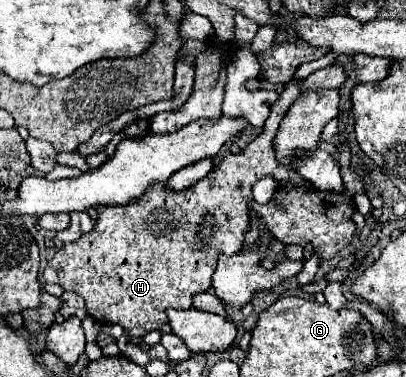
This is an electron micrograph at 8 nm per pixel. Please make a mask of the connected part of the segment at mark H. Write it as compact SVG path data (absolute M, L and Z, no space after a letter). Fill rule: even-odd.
M291 81L271 107L263 131L245 151L225 155L223 163L199 183L185 191L167 191L161 183L151 185L139 199L127 205L99 207L95 227L81 239L63 245L43 271L47 283L57 283L65 291L73 291L85 299L87 313L99 323L119 323L127 335L141 337L147 331L161 329L167 315L165 309L189 309L191 295L211 287L215 259L219 253L237 253L245 245L249 231L247 197L261 177L273 177L279 185L310 186L299 173L281 167L273 153L273 137L289 105L299 97L299 81ZM201 215L215 215L215 235L211 247L201 251L197 227Z

